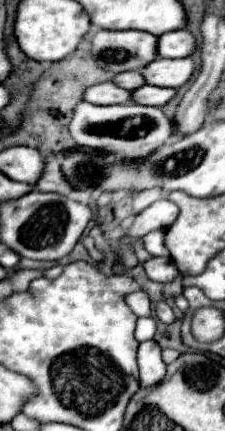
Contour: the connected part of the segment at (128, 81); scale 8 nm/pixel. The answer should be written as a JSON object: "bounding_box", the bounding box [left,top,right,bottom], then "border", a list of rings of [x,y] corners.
{"bounding_box":[113,71,145,91],"border":[[[127,71],[127,73],[121,73],[121,75],[115,75],[113,83],[117,83],[119,87],[125,87],[129,91],[135,91],[139,87],[145,85],[145,79],[139,71]]]}

